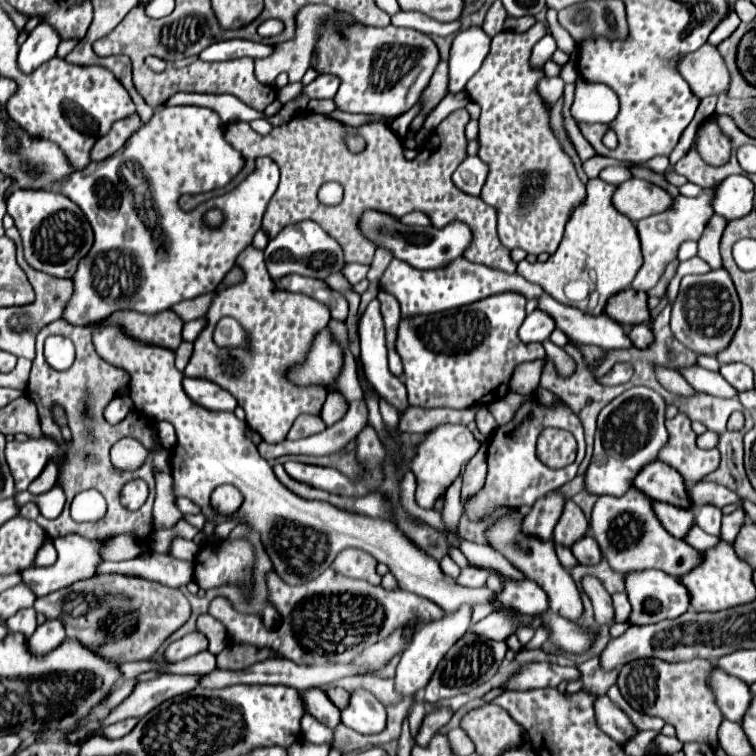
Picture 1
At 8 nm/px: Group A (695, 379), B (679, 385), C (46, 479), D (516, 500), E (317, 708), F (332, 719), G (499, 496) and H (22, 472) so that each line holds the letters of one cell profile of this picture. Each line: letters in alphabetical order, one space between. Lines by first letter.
A
B
C
D G
E F
H

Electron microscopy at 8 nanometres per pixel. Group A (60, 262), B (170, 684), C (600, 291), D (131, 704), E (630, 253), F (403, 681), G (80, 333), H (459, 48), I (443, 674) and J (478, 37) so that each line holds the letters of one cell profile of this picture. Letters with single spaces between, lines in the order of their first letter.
A
B D
C E
F
G
H J
I

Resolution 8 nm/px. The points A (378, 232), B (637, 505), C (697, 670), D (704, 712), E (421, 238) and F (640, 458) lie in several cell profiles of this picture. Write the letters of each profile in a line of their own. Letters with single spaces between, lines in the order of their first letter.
A E
B
C D
F

